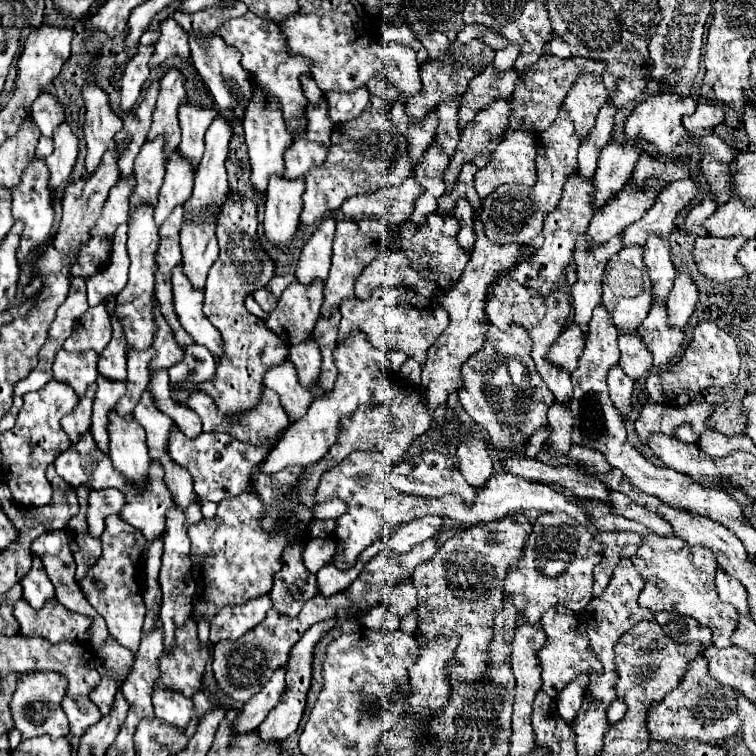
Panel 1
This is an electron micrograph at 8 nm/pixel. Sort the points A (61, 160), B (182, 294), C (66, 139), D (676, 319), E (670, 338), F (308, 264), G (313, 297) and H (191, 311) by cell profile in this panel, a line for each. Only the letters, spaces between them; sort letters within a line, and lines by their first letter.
A C
B H
D
E
F
G

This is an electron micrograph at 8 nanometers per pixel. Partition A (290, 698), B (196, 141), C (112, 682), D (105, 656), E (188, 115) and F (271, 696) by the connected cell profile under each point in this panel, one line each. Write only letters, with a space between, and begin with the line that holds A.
A
B E
C D
F

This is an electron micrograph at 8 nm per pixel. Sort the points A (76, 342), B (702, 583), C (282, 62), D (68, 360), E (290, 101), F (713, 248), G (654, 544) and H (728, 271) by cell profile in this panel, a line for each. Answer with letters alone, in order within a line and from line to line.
A
B G
C E
D
F H

